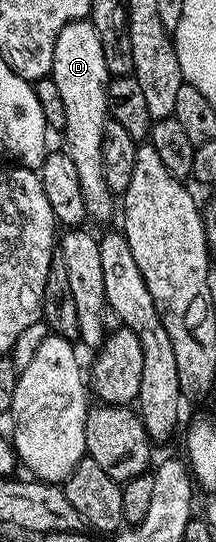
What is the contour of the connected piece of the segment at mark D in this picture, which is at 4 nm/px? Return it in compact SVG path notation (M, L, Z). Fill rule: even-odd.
M90 19L71 20L59 31L49 78L57 82L57 90L61 90L61 102L65 102L65 151L77 166L87 215L91 220L107 220L117 212L117 200L105 182L103 169L103 135L109 119L109 73L105 66L105 50L101 50L101 38L97 38L97 30Z

